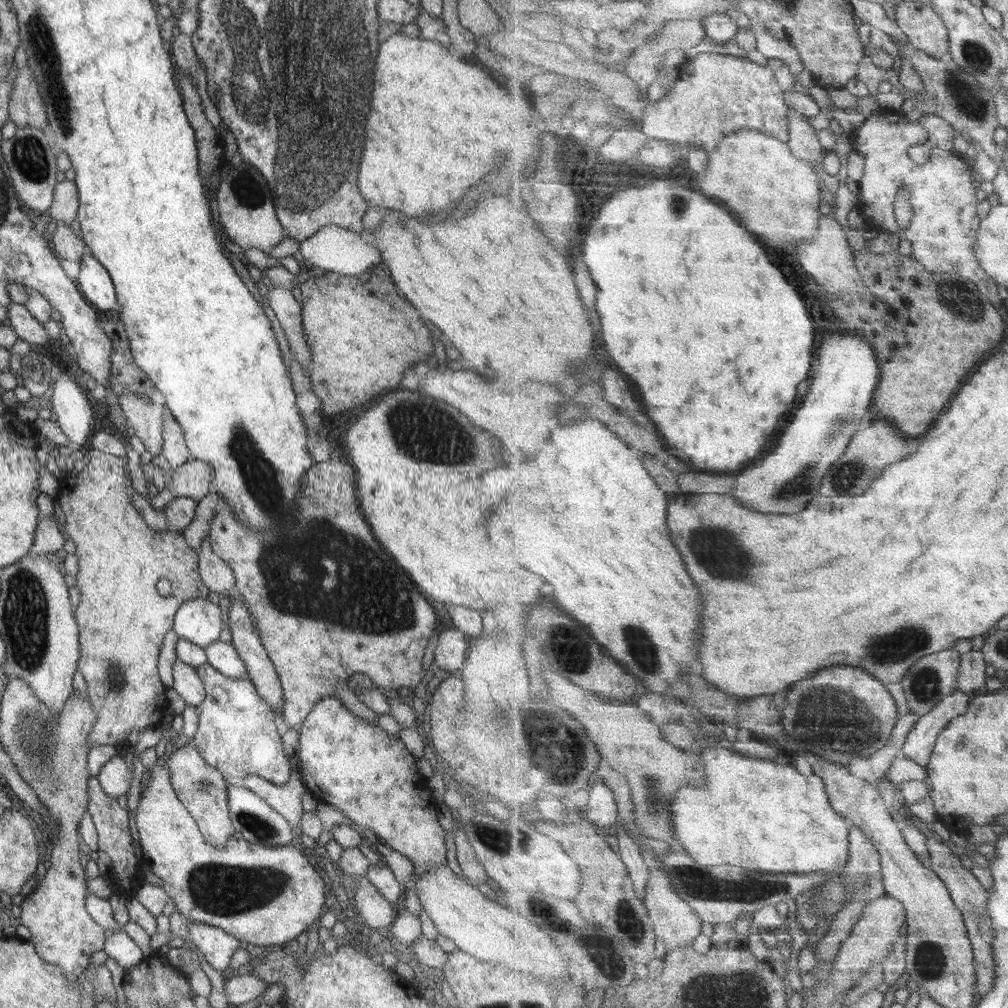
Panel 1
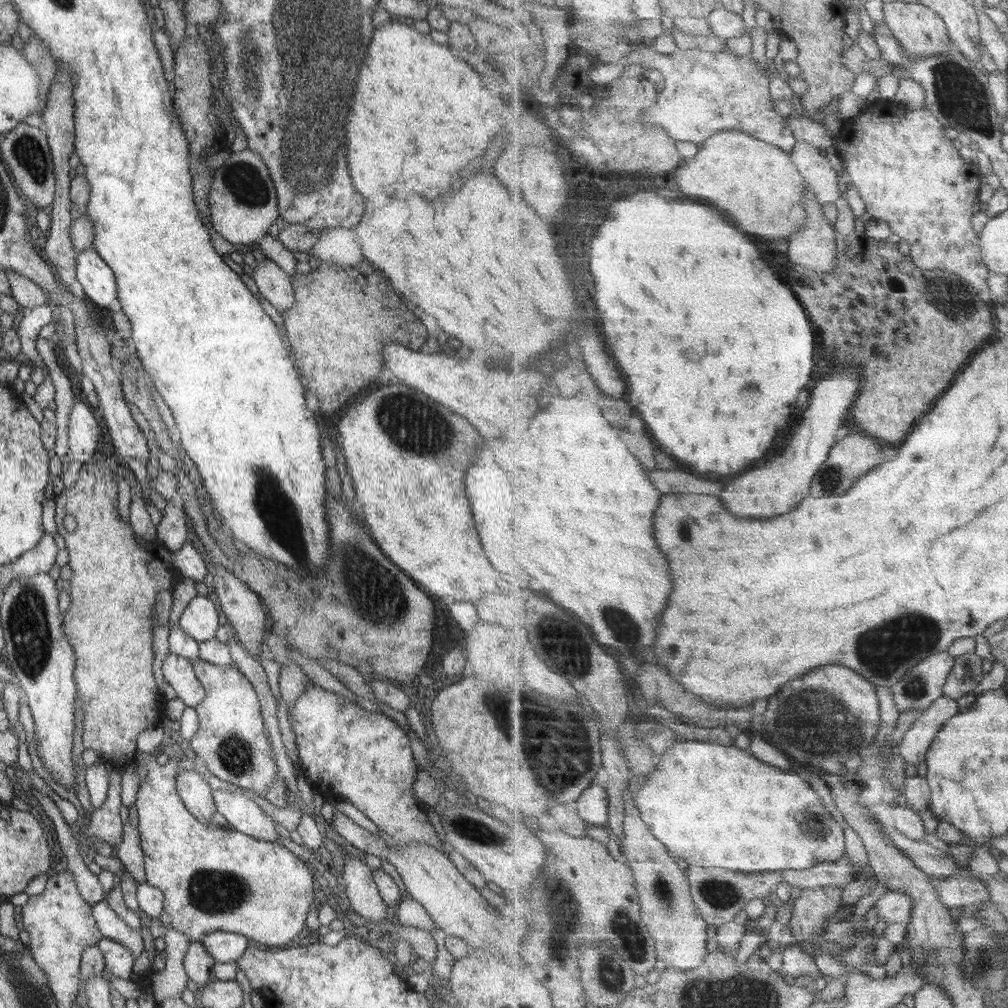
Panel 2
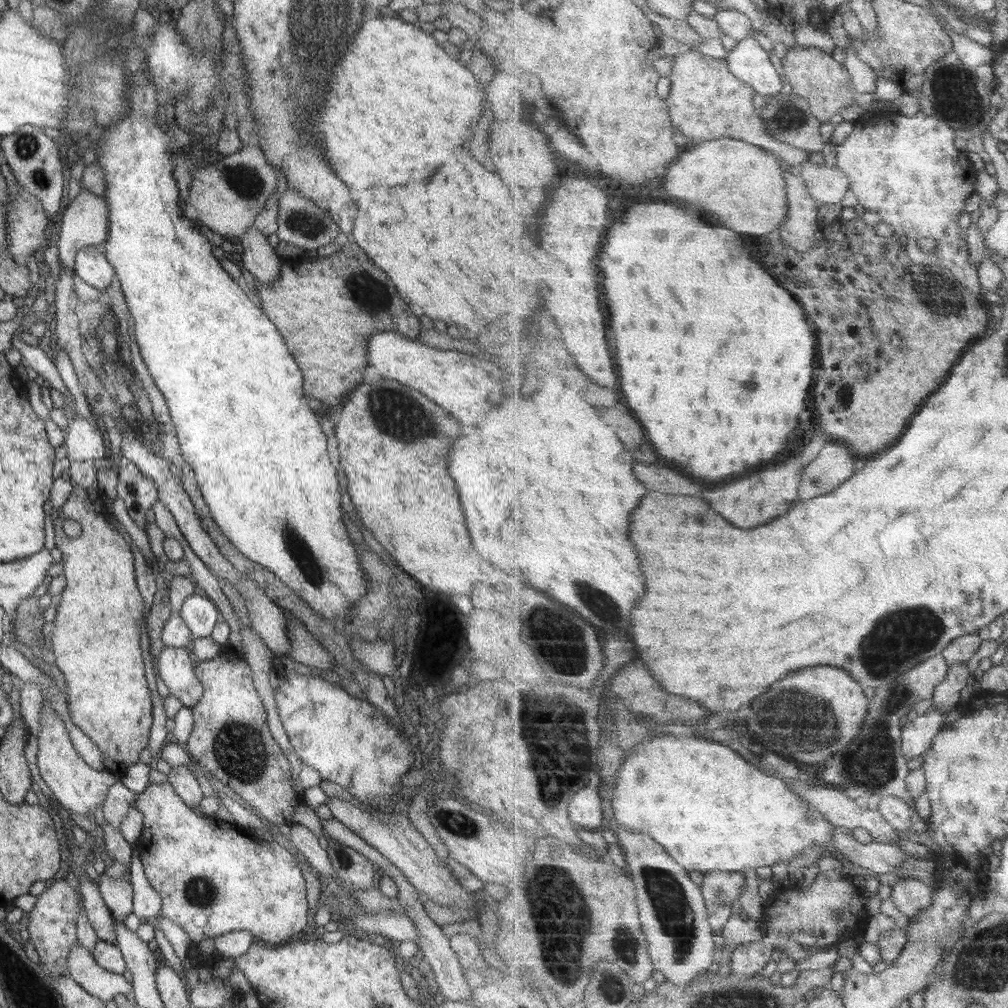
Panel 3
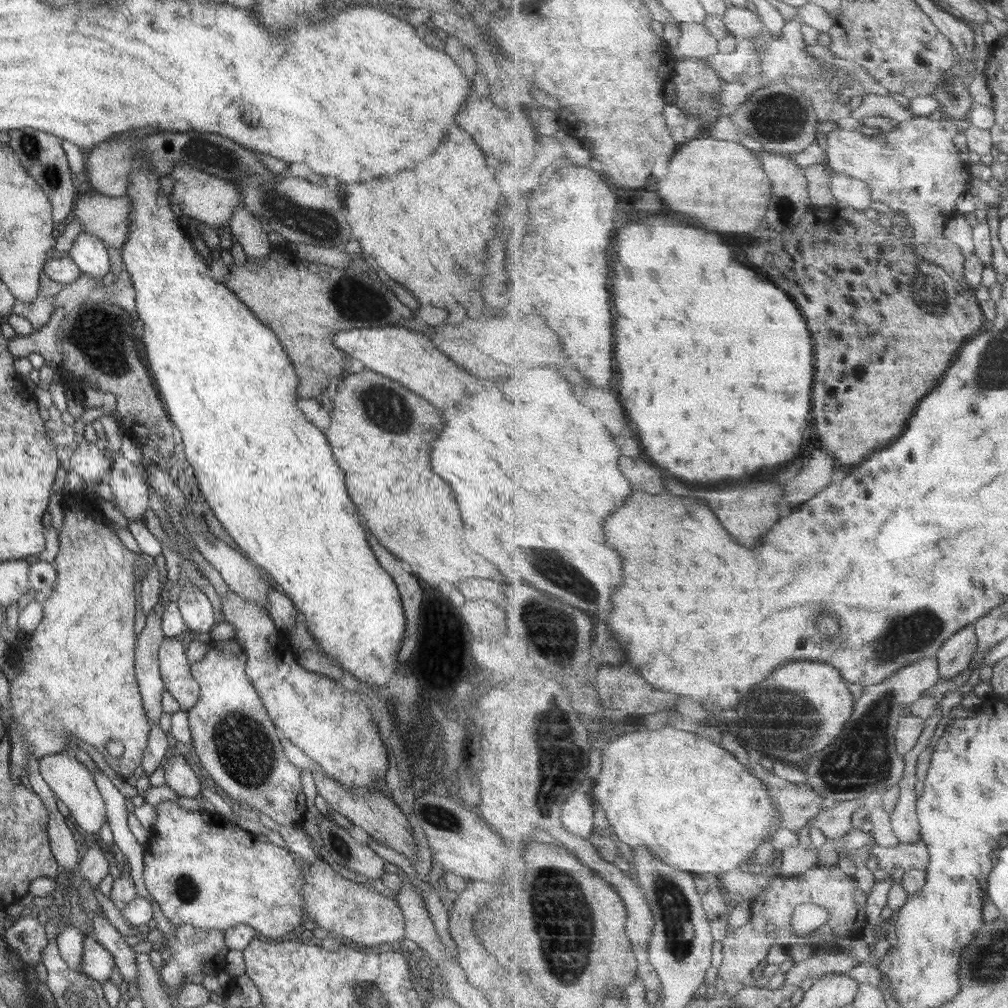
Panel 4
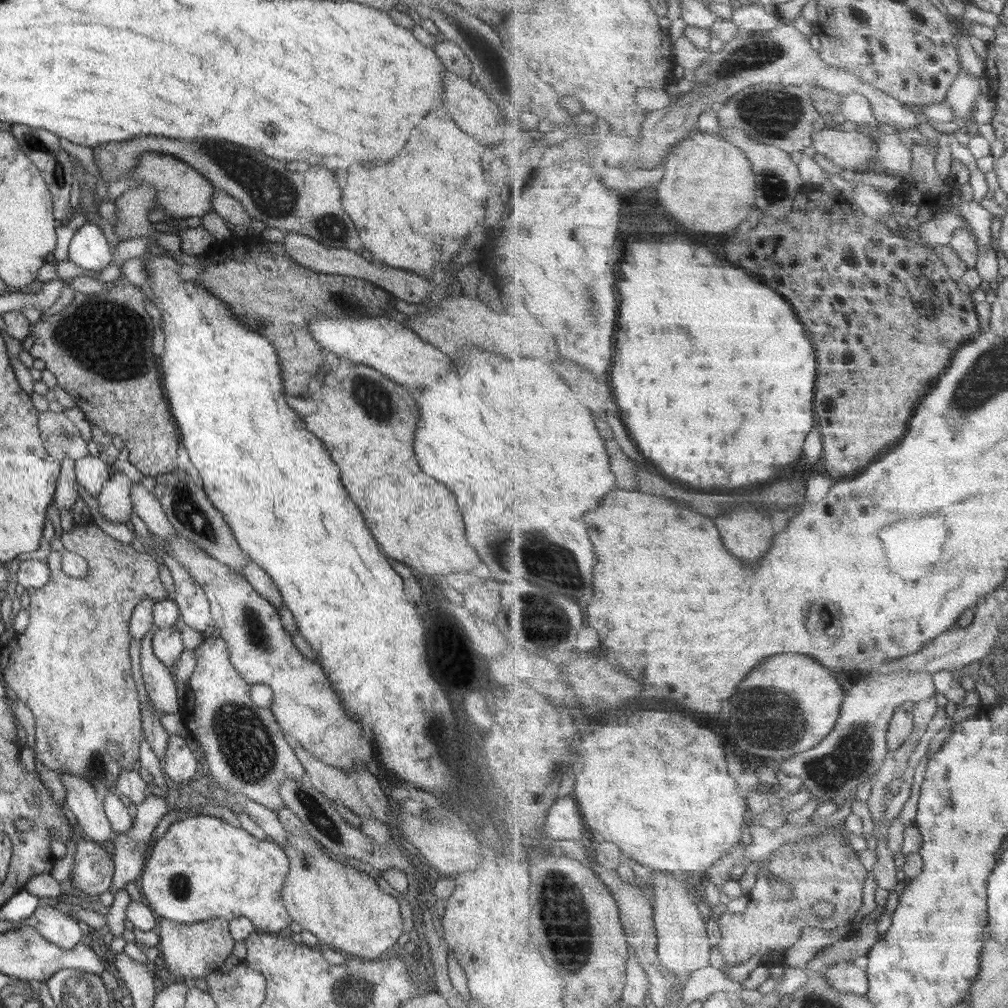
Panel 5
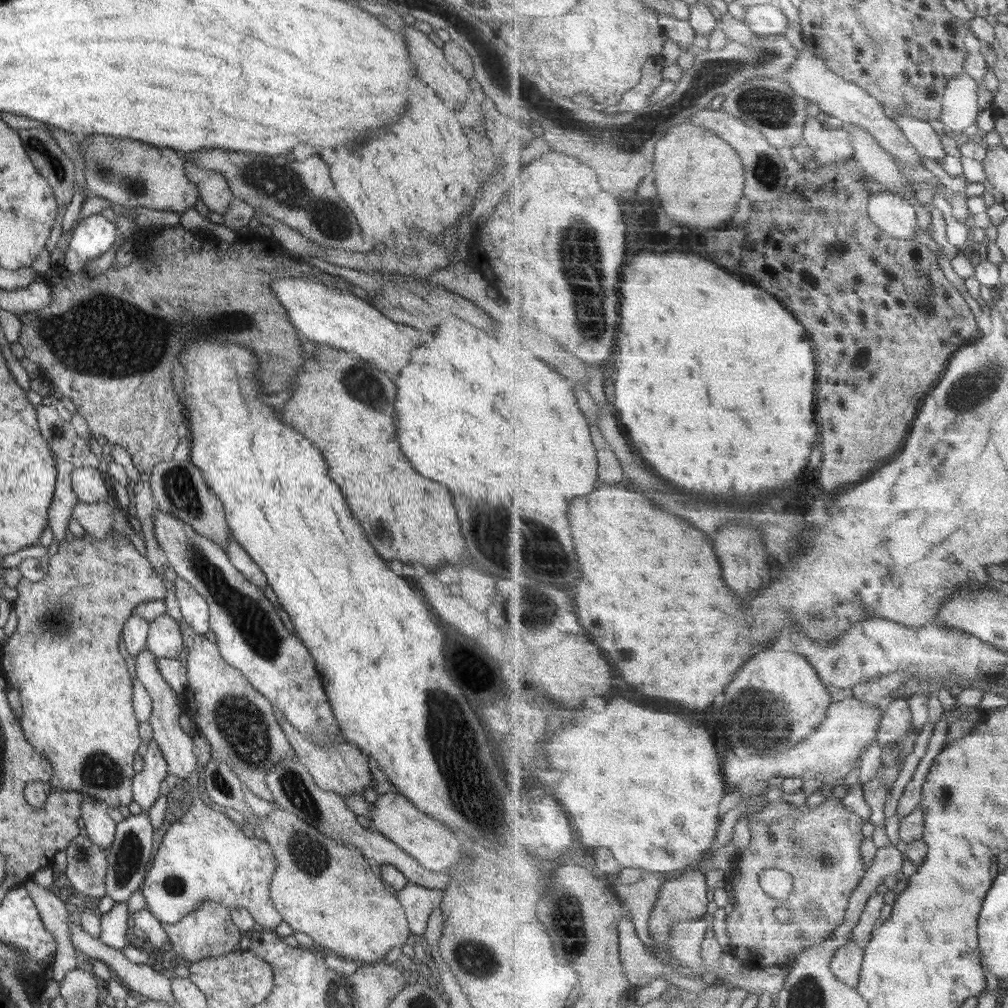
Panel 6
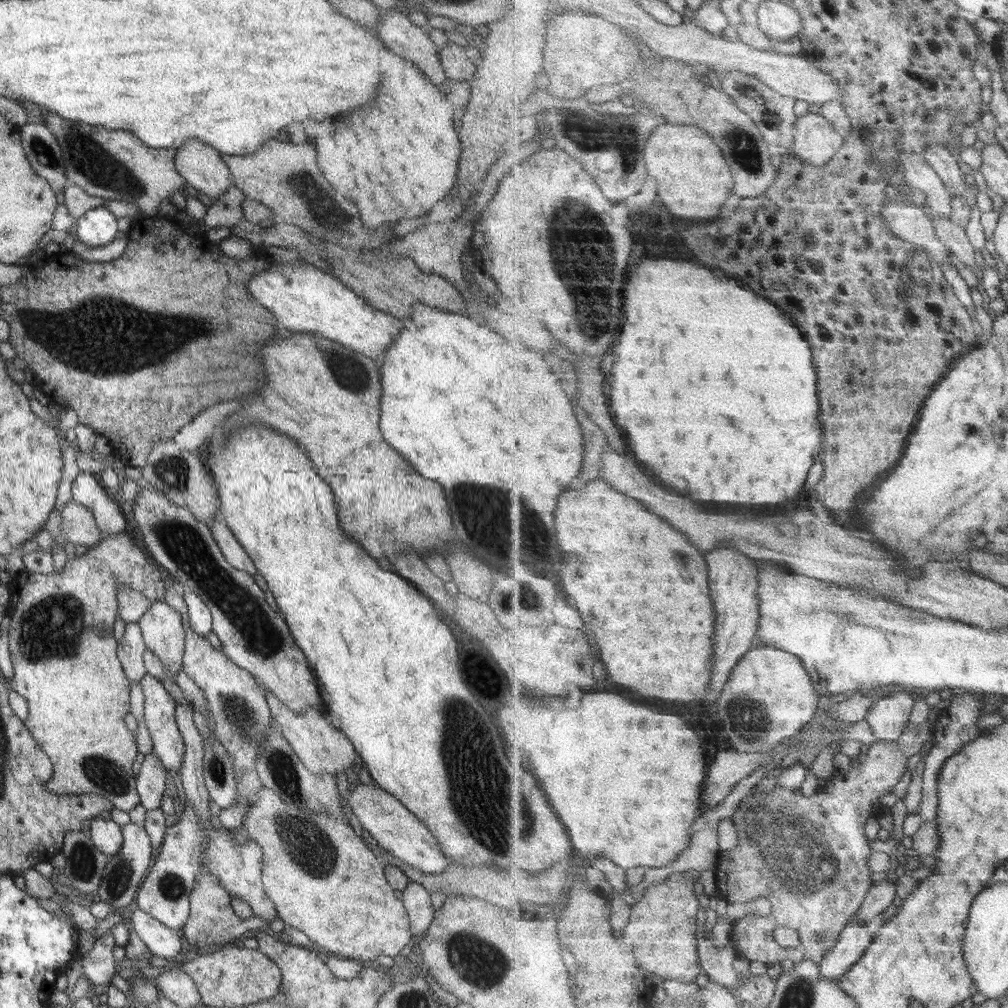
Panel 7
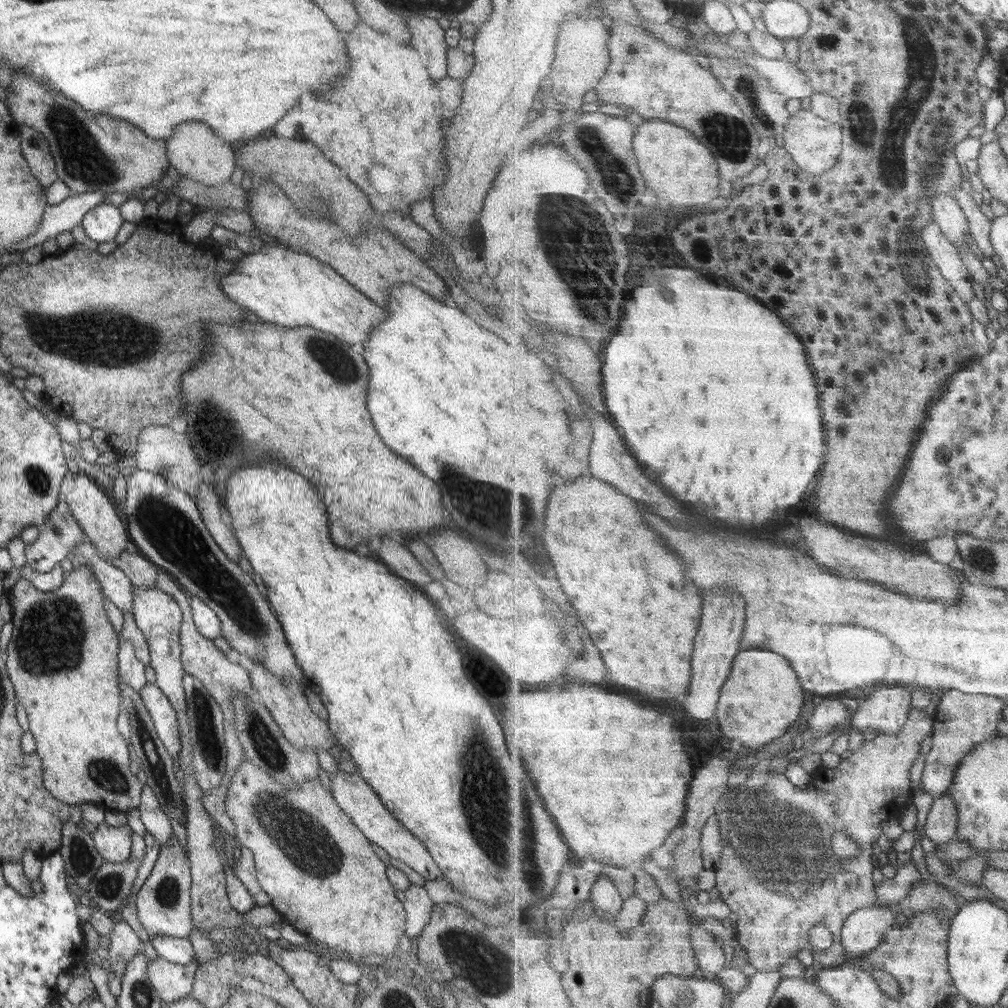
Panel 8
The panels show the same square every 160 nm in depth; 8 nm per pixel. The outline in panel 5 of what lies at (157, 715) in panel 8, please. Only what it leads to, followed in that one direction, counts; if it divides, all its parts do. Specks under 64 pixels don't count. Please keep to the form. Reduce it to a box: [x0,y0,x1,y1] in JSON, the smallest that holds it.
[139,627,199,786]

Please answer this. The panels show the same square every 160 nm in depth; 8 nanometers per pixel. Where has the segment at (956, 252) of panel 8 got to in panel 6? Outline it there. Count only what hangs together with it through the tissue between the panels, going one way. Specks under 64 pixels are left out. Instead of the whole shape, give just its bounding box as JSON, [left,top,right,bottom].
[868,192,919,240]

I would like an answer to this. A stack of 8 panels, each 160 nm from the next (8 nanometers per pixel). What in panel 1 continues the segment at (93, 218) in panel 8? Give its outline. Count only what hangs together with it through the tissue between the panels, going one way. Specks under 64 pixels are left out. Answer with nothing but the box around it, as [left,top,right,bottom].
[74,252,115,310]

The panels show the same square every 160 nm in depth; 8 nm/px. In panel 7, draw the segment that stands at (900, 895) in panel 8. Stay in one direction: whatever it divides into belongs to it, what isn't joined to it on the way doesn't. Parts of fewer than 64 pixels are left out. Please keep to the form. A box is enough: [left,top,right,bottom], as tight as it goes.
[855,878,898,925]

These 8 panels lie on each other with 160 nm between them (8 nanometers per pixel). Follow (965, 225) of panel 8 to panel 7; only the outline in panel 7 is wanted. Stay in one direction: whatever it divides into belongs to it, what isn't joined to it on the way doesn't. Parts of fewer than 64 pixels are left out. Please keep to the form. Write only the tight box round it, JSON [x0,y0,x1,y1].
[898,151,953,218]

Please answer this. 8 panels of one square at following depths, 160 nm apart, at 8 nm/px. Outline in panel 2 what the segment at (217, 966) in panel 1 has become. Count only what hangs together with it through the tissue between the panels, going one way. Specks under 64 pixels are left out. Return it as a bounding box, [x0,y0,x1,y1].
[200,931,248,964]

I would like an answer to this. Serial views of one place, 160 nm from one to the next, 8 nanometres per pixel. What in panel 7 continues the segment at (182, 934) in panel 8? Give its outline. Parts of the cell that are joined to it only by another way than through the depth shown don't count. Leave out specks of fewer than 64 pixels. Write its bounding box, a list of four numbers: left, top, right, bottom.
[136,804,276,930]

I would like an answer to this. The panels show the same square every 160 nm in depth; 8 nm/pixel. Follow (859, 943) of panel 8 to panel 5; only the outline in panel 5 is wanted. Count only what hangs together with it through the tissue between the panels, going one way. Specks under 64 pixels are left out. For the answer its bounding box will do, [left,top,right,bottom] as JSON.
[826,962,869,996]

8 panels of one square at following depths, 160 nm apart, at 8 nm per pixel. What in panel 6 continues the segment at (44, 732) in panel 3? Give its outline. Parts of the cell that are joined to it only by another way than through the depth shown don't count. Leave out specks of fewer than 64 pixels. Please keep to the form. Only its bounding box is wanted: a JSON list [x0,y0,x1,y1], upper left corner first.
[79,796,116,850]

